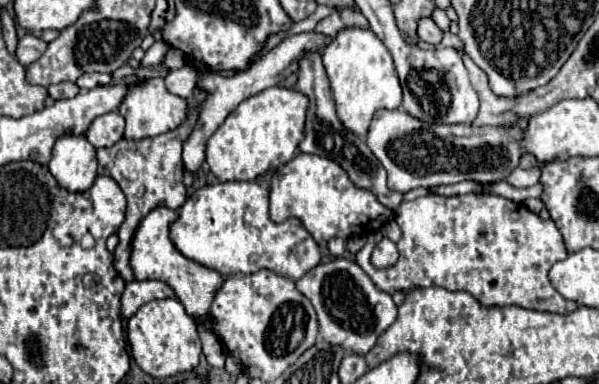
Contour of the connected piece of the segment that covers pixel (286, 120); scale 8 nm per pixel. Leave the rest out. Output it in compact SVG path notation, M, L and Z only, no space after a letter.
M268 87L242 101L206 143L206 163L220 181L254 181L256 177L288 163L302 141L308 99L284 87Z

